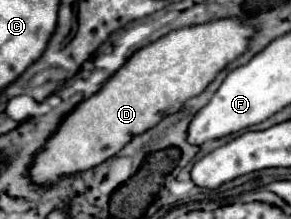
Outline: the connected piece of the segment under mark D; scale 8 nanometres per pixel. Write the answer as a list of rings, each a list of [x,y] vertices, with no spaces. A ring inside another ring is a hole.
[[[218,18],[196,26],[184,26],[178,30],[168,32],[166,36],[158,38],[156,42],[150,42],[148,46],[136,50],[104,84],[98,92],[82,100],[58,126],[58,130],[46,140],[42,152],[34,156],[34,164],[30,164],[26,176],[30,176],[32,184],[38,186],[52,186],[62,176],[78,174],[84,170],[90,170],[108,158],[116,156],[134,136],[154,128],[164,116],[174,114],[180,110],[180,106],[192,98],[198,96],[214,78],[216,74],[234,62],[238,56],[242,56],[254,36],[256,28],[242,24],[242,20],[234,18]]]

